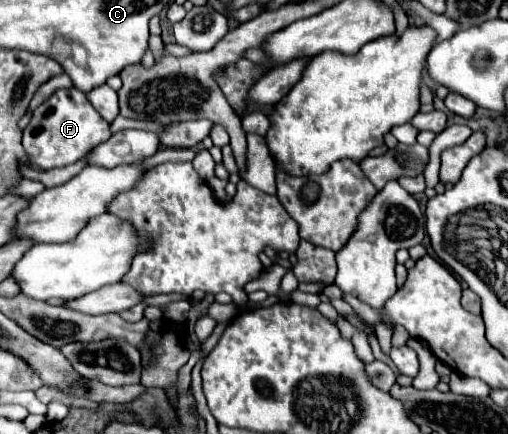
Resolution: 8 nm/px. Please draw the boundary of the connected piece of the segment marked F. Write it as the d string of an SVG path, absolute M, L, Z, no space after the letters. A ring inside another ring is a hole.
M70 87L54 91L40 107L34 109L32 119L22 135L22 147L28 155L28 163L46 171L76 163L92 147L108 141L110 135L110 125L100 117L92 103L88 103L88 97L80 89Z

